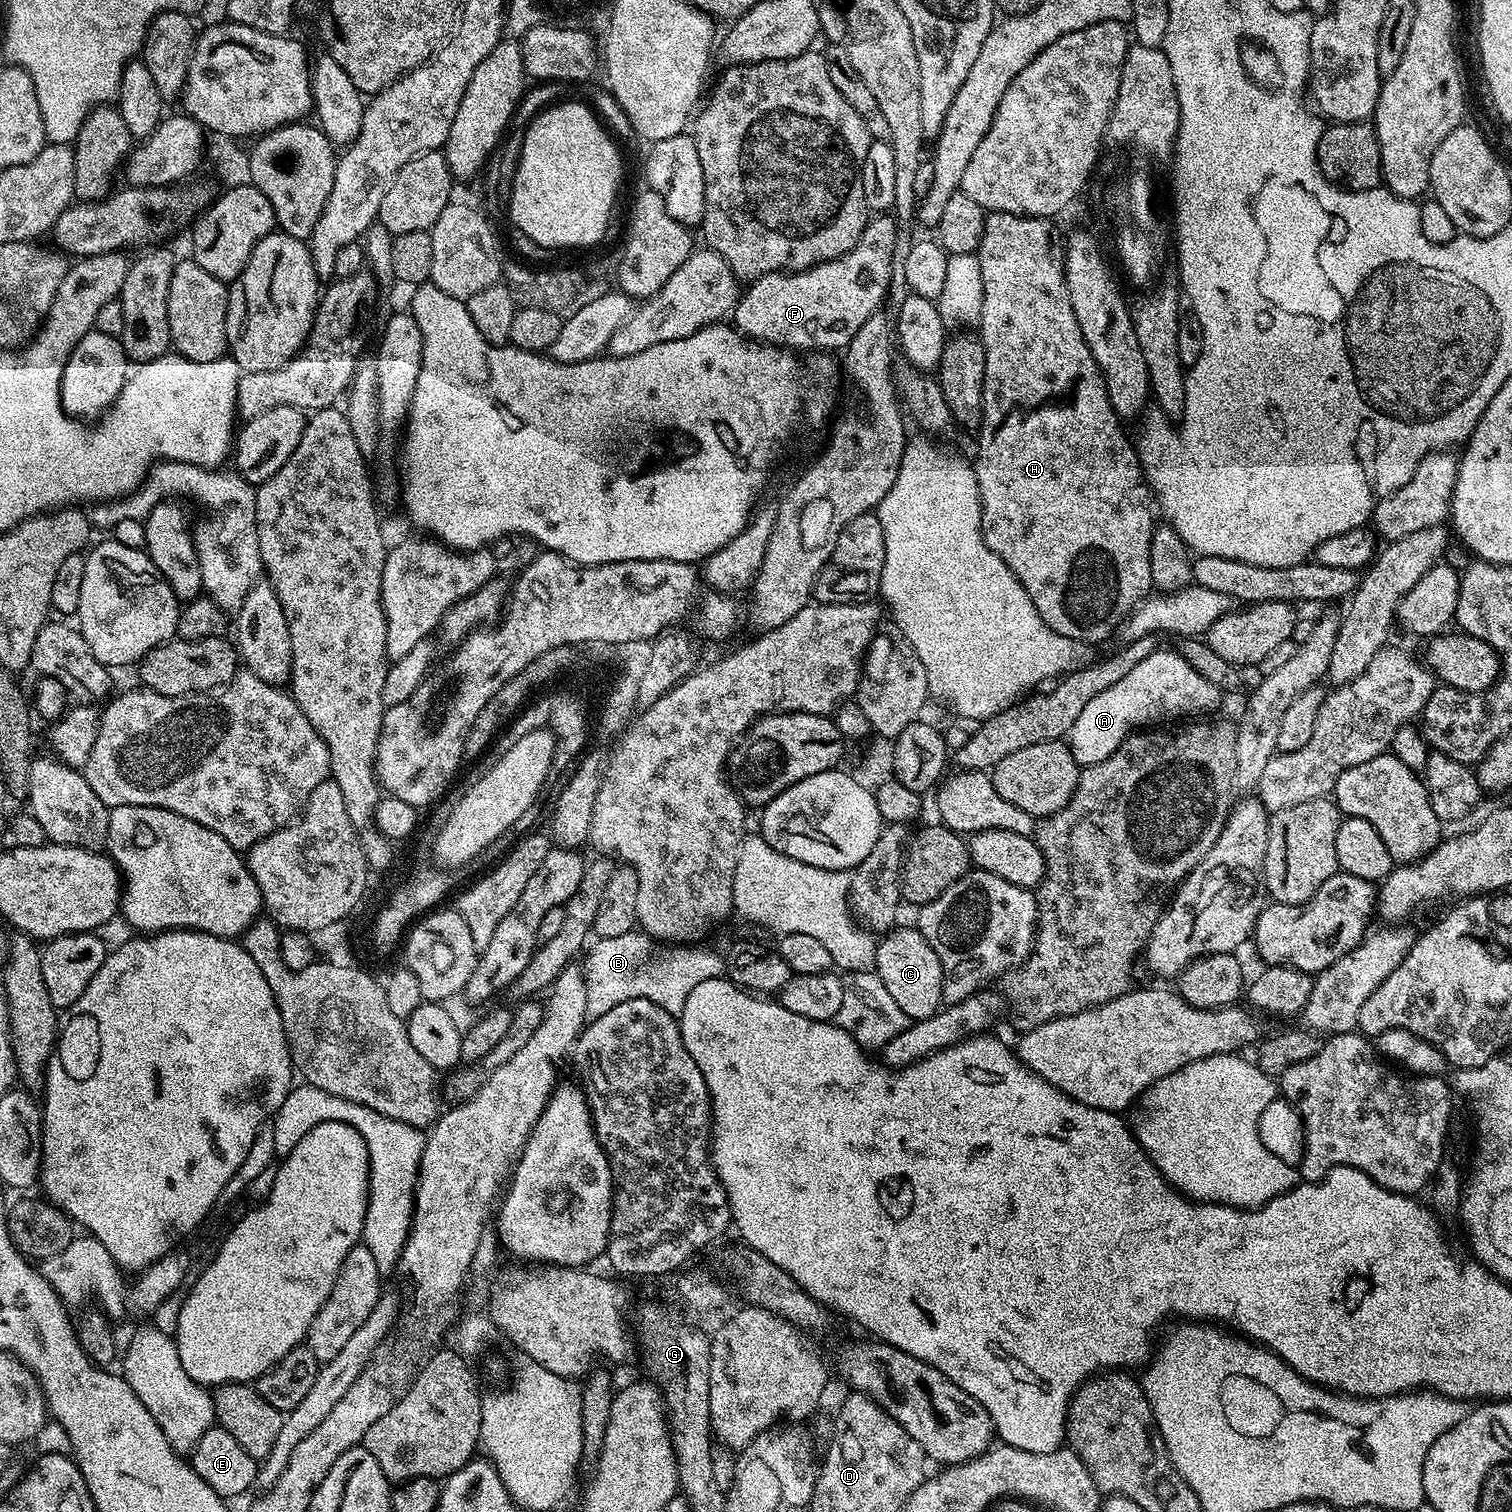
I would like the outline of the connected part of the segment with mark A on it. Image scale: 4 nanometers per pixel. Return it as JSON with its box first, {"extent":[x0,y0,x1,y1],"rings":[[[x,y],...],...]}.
{"extent":[1066,650,1222,764],"rings":[[[1157,650],[1139,662],[1134,670],[1118,678],[1114,686],[1107,687],[1100,694],[1095,694],[1090,702],[1086,702],[1086,706],[1072,726],[1066,743],[1071,748],[1077,764],[1097,764],[1102,762],[1102,758],[1110,758],[1110,754],[1114,754],[1114,750],[1118,750],[1118,746],[1122,746],[1124,739],[1133,732],[1147,729],[1149,726],[1163,725],[1160,724],[1163,720],[1179,721],[1181,718],[1191,717],[1188,716],[1191,712],[1208,712],[1219,700],[1222,700],[1222,693],[1210,682],[1206,682],[1206,678],[1202,678],[1202,674],[1198,674],[1198,670],[1194,670],[1194,666],[1190,666],[1190,662],[1186,662],[1186,658],[1182,658],[1179,651]]]}

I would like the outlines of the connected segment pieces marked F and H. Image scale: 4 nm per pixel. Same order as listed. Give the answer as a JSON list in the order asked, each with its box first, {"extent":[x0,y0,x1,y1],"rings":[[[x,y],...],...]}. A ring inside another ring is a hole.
[{"extent":[730,214,896,350],"rings":[[[876,214],[862,230],[856,245],[846,254],[800,272],[771,272],[751,281],[737,299],[735,308],[730,313],[731,323],[743,336],[759,340],[766,344],[783,346],[789,350],[843,350],[848,347],[850,338],[858,334],[862,322],[870,314],[881,311],[880,303],[888,292],[888,283],[892,280],[892,255],[896,252],[895,219],[888,214]]]},{"extent":[974,212,1154,646],"rings":[[[988,212],[984,218],[982,242],[974,255],[982,270],[982,310],[978,321],[978,335],[986,354],[986,378],[984,379],[984,420],[980,423],[978,435],[980,445],[976,448],[974,467],[980,491],[980,529],[986,546],[1006,562],[1006,566],[1022,582],[1030,602],[1042,614],[1042,622],[1058,635],[1074,638],[1089,646],[1119,629],[1124,617],[1153,591],[1150,578],[1150,538],[1154,521],[1148,509],[1150,489],[1140,467],[1140,453],[1137,445],[1128,441],[1122,423],[1106,390],[1104,376],[1100,373],[1082,330],[1078,330],[1078,318],[1074,318],[1074,306],[1070,306],[1070,290],[1066,290],[1064,277],[1064,254],[1052,237],[1052,228],[1047,219],[1038,216],[1019,216],[1013,212]]]}]

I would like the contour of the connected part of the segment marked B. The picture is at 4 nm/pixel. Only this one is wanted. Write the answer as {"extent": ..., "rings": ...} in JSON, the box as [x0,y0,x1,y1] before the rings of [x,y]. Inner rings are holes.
{"extent":[582,930,722,1020],"rings":[[[640,930],[618,934],[618,938],[597,939],[595,943],[587,949],[588,957],[586,952],[582,960],[588,1020],[597,1020],[606,1014],[606,1010],[630,998],[646,998],[662,1006],[666,1014],[679,1017],[686,1006],[686,998],[690,998],[690,990],[698,986],[698,982],[717,979],[722,968],[719,955],[699,952],[696,948],[688,949],[688,946],[668,946],[665,952],[651,956],[653,941]]]}

